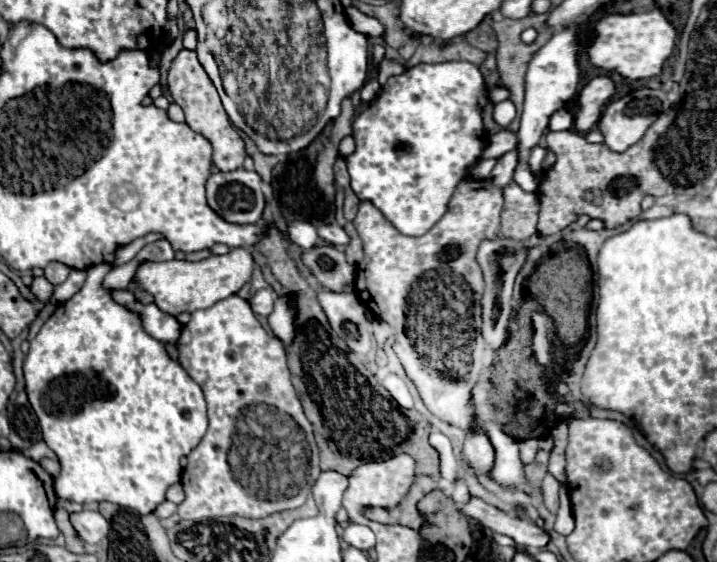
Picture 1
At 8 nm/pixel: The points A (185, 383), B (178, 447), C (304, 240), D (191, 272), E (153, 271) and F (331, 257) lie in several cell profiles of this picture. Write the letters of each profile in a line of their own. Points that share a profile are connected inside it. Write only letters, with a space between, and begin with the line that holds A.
A B
C
D E
F

